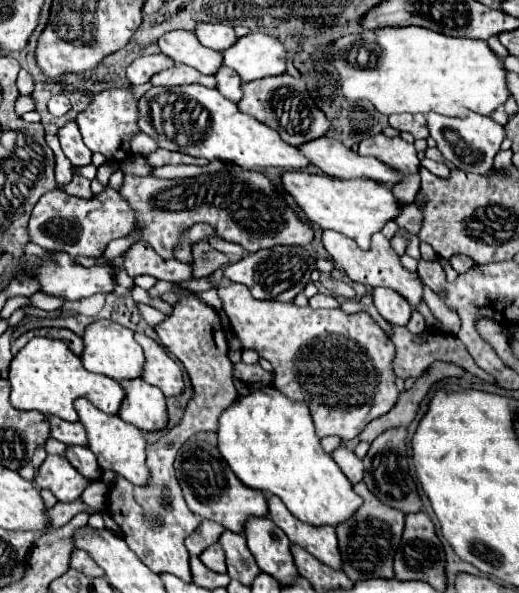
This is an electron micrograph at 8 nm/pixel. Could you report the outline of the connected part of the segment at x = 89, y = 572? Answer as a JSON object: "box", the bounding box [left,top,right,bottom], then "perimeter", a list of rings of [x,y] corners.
{"box":[71,549,103,577],"perimeter":[[[75,549],[73,555],[71,555],[71,567],[81,571],[83,575],[87,577],[103,577],[103,571],[97,563],[93,563],[91,555],[87,551],[81,551],[81,549]]]}

